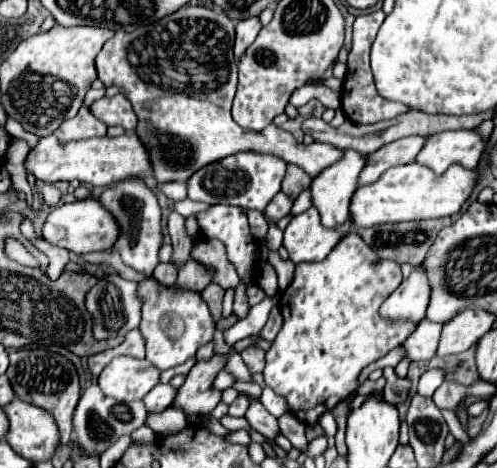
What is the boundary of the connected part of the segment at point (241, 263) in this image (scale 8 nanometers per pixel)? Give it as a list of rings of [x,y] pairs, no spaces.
[[[212,205],[206,211],[198,213],[198,225],[200,225],[200,231],[202,231],[204,237],[208,237],[208,239],[220,239],[226,245],[228,259],[234,263],[238,275],[248,283],[250,305],[260,303],[266,293],[254,281],[254,265],[256,265],[254,251],[258,247],[258,241],[250,233],[250,227],[248,227],[248,221],[246,221],[246,215],[244,215],[242,207],[236,207],[236,205]]]

